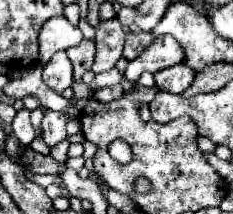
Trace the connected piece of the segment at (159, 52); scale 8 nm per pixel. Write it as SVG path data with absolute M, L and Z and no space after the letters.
M158 37L148 49L144 49L136 59L132 59L124 71L128 81L136 83L144 71L156 73L166 67L178 65L184 59L184 51L180 49L174 37Z

